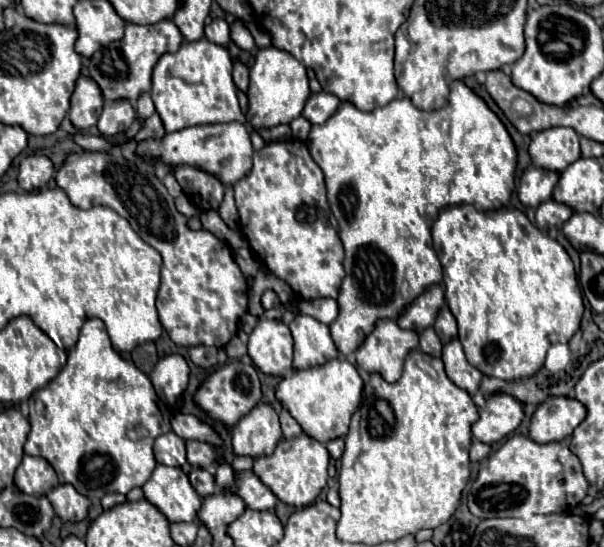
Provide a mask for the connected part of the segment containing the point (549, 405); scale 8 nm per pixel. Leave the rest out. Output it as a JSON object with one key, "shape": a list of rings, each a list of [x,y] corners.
{"shape":[[[548,397],[532,415],[530,437],[536,443],[562,441],[584,421],[584,405],[572,397]]]}

